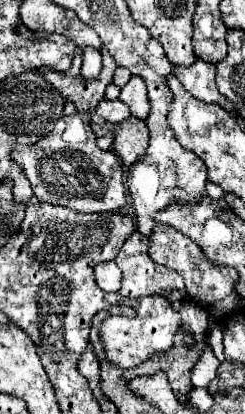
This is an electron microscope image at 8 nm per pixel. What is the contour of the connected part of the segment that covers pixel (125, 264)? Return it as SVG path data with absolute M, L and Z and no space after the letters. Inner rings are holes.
M134 231L130 235L130 239L124 243L122 251L116 257L116 265L122 271L122 287L118 291L122 297L138 299L138 297L146 297L146 295L162 295L162 297L172 299L172 293L186 293L184 279L176 271L170 271L162 265L156 265L150 259L150 255L148 255L148 237L142 235L140 231Z

